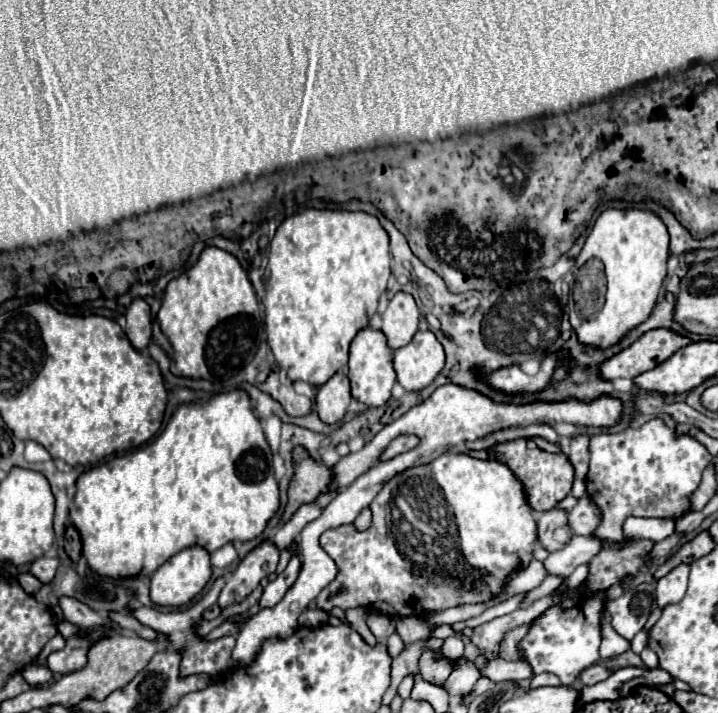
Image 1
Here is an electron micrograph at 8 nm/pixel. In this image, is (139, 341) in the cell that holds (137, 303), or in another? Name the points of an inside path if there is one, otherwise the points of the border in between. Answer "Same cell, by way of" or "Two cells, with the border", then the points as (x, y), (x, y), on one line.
Same cell, by way of (133, 322)

